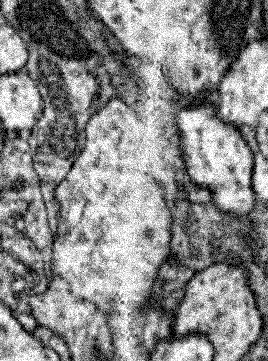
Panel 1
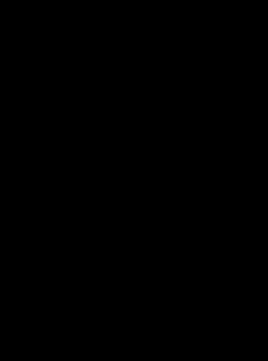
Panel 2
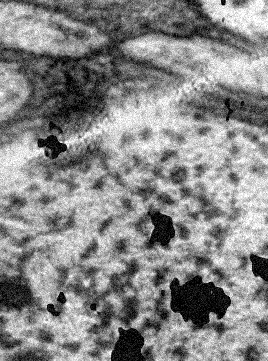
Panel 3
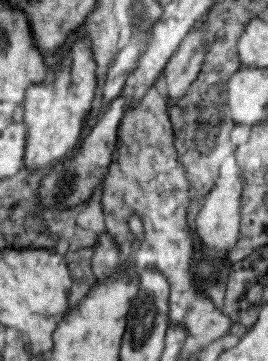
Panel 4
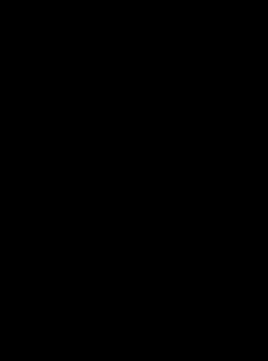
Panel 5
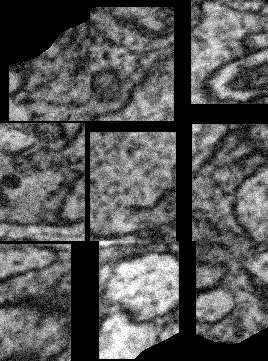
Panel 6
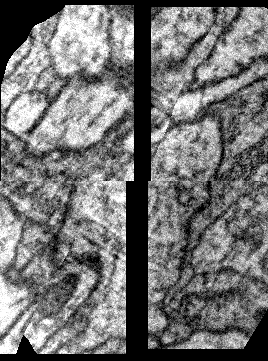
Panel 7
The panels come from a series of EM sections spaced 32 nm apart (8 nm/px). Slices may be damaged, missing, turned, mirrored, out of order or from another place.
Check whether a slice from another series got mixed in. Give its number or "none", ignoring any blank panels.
3

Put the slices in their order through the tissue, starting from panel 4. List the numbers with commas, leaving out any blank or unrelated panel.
4, 6, 7, 1

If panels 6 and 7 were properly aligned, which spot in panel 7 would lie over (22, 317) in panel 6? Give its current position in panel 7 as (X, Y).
(176, 37)

